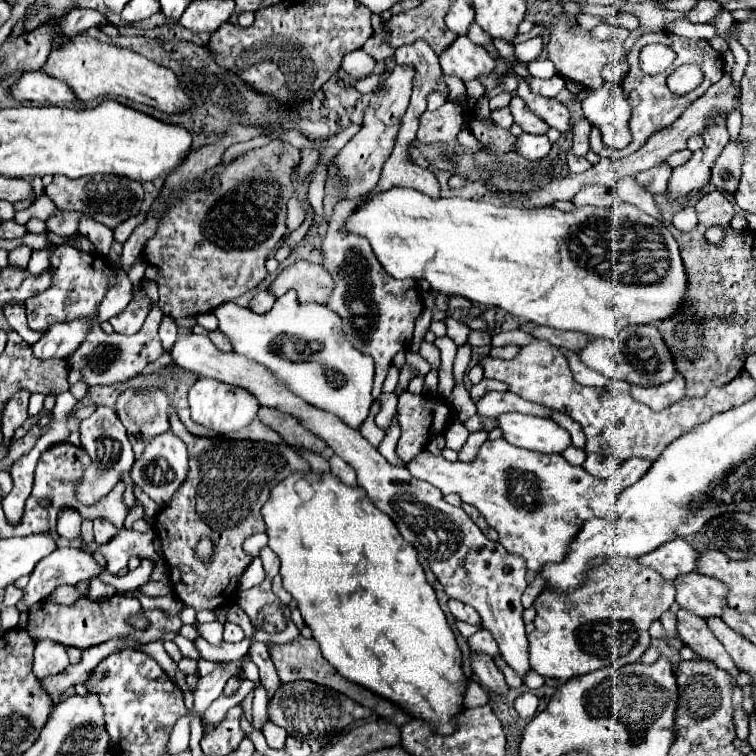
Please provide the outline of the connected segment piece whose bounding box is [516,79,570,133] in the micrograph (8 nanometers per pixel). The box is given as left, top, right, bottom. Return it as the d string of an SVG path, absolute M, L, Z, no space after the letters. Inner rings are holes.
M520 79L520 83L518 83L516 93L518 93L518 95L526 101L526 105L528 105L538 117L542 117L550 127L556 127L560 133L566 133L566 131L568 131L570 113L568 113L568 109L566 109L562 103L558 103L556 99L546 99L546 97L534 95L522 79Z

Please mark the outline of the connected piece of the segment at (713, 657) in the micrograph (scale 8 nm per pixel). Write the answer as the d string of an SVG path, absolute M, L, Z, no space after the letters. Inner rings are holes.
M678 611L676 617L678 617L678 635L682 643L694 649L702 659L708 659L716 667L730 673L732 679L736 681L740 675L738 667L732 663L732 657L726 653L724 645L708 631L704 619L692 615L690 611Z

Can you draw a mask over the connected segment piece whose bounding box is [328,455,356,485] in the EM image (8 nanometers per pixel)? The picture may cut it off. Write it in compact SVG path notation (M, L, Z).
M332 455L332 457L328 459L328 463L330 463L332 473L334 473L336 477L340 477L342 483L346 483L346 485L356 485L356 471L354 471L352 465L342 463L338 455Z

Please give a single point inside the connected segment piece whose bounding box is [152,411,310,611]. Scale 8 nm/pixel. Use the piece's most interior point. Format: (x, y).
(229, 481)

